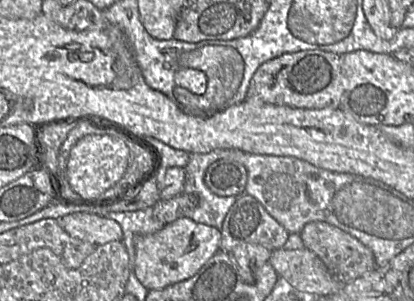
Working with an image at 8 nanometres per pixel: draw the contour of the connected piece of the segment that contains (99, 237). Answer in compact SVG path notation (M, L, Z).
M76 212L56 220L70 236L94 245L120 241L123 237L119 223L97 214Z

